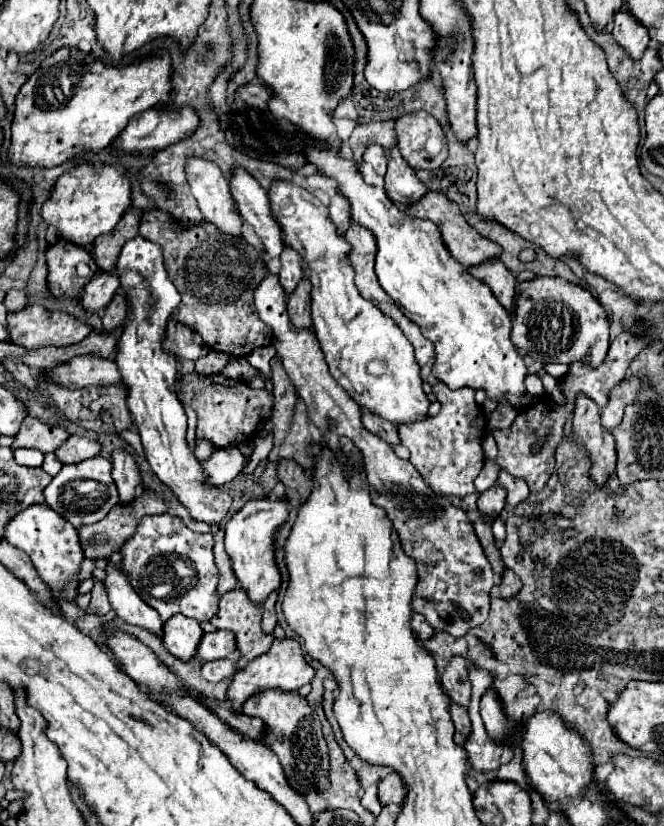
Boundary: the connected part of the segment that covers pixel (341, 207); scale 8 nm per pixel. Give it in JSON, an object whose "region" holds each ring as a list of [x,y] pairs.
{"region":[[[336,194],[332,200],[330,200],[330,220],[336,224],[336,230],[340,232],[340,236],[346,234],[346,230],[350,228],[350,208],[348,208],[348,202],[344,202],[344,196]]]}

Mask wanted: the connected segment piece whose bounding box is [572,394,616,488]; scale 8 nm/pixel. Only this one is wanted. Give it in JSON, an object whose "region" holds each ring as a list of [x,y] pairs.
{"region":[[[580,394],[580,400],[576,400],[574,408],[574,420],[572,420],[574,436],[580,444],[588,450],[590,456],[590,478],[596,482],[598,488],[602,488],[610,474],[616,470],[616,450],[614,450],[614,436],[602,428],[600,424],[600,410],[594,400]]]}

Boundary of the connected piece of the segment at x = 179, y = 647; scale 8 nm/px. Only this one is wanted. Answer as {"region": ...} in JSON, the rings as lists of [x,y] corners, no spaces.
{"region":[[[172,616],[172,620],[164,622],[162,644],[174,656],[182,660],[190,660],[192,656],[196,656],[196,646],[202,634],[204,632],[196,620],[186,618],[186,616]]]}

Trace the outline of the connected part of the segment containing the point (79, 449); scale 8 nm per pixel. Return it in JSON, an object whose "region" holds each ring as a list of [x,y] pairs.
{"region":[[[70,436],[54,454],[62,464],[76,464],[100,454],[100,444],[86,436]]]}

